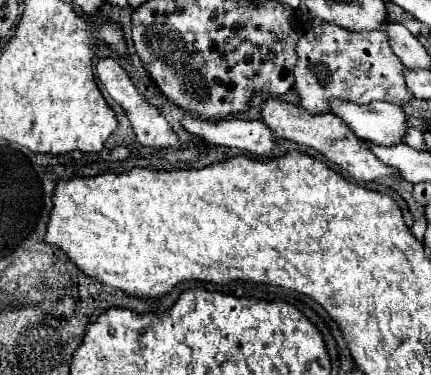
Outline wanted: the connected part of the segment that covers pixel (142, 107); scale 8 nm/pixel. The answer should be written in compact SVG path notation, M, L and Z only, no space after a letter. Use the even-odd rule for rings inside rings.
M101 58L97 62L97 76L99 80L103 82L103 86L107 88L109 96L121 104L121 108L127 112L127 118L137 134L137 140L143 144L143 146L179 146L179 140L177 140L177 134L171 130L169 122L159 114L159 110L155 106L151 106L139 92L137 88L133 86L129 74L119 66L119 62L111 60L111 58Z

